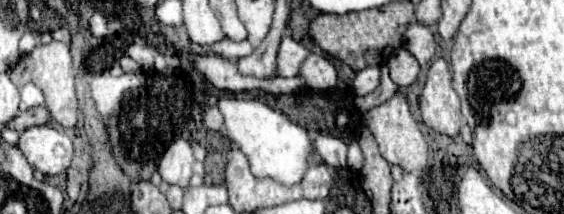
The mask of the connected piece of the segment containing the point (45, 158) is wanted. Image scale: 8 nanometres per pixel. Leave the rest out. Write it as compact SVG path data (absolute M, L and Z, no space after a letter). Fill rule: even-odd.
M50 125L28 127L20 133L16 147L26 161L44 175L58 175L70 167L72 139Z

